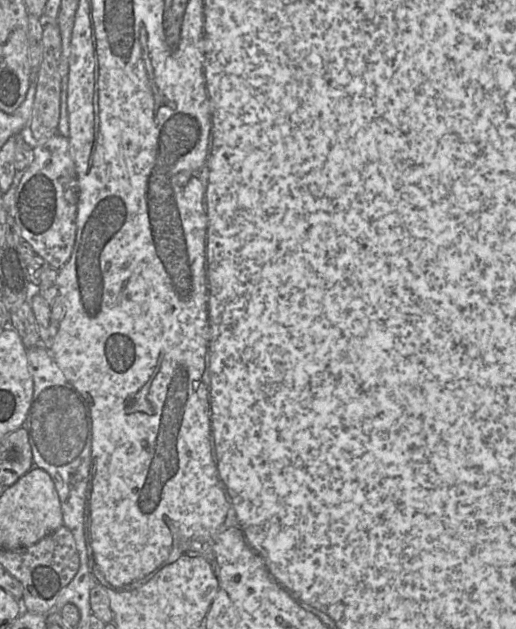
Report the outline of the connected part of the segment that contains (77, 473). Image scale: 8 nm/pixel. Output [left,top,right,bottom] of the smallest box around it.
[23,346,104,563]

